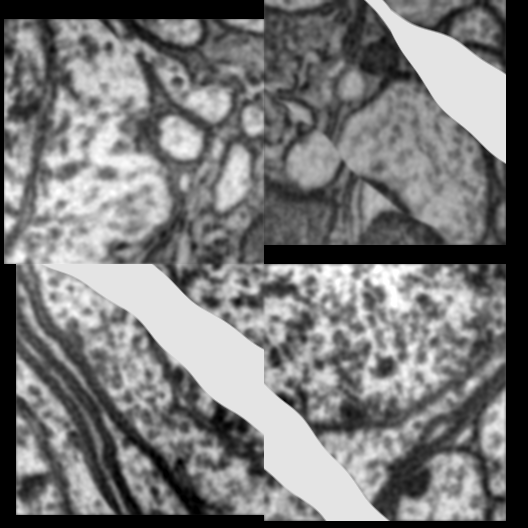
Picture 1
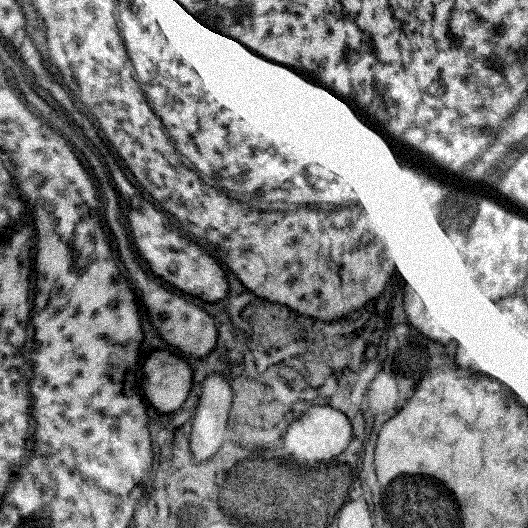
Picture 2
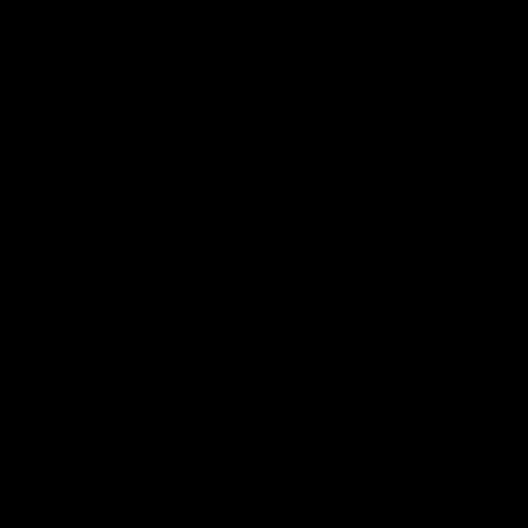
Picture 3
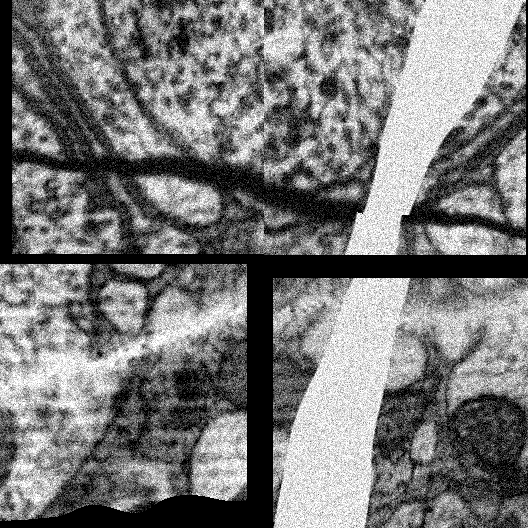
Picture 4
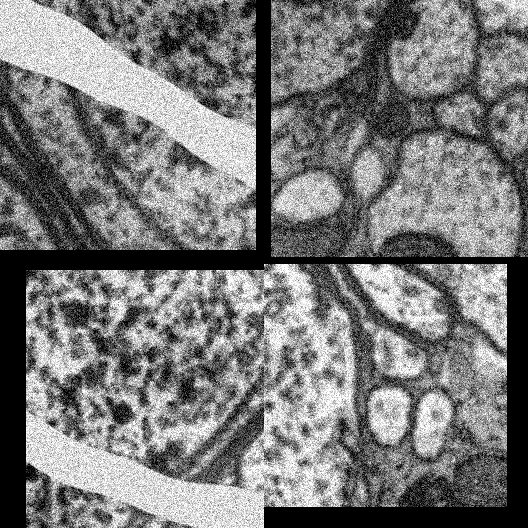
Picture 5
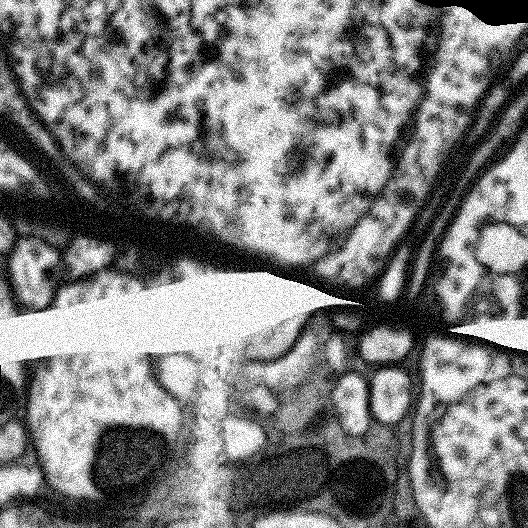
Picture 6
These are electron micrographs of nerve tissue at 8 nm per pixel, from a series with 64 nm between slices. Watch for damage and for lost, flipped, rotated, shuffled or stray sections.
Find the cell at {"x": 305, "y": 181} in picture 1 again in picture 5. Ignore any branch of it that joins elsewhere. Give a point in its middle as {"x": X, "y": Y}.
{"x": 309, "y": 198}

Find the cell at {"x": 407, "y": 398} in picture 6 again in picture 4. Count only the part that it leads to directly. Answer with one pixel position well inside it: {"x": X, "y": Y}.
{"x": 123, "y": 301}

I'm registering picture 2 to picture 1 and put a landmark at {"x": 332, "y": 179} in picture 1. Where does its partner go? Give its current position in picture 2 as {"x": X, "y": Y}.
{"x": 338, "y": 454}

